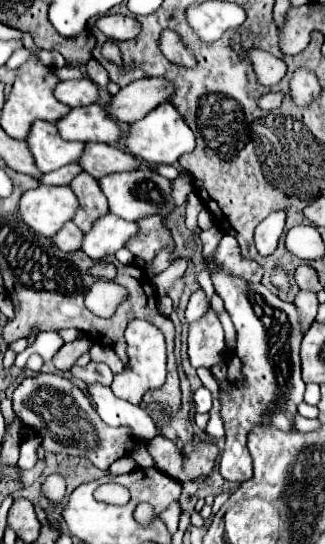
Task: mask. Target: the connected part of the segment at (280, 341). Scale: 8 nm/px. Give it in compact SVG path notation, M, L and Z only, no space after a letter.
M222 267L210 273L216 293L224 299L224 307L232 317L238 333L236 355L242 361L244 383L232 385L230 395L220 393L222 419L226 427L226 449L218 461L220 473L228 481L246 481L252 477L252 459L246 449L246 435L258 423L272 423L278 429L292 429L296 407L304 395L304 381L300 377L300 331L298 311L292 303L282 301L262 283L246 283Z

